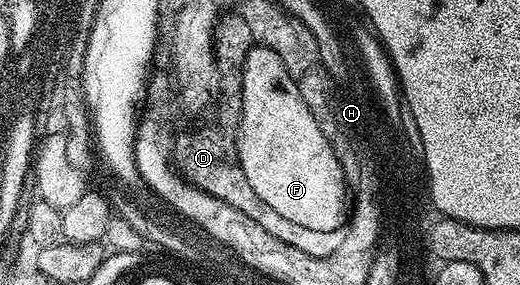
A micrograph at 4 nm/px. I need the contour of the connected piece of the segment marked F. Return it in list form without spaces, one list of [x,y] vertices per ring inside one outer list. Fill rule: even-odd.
[[[254,44],[247,52],[245,63],[241,69],[241,123],[235,130],[237,162],[243,168],[243,176],[247,176],[247,184],[269,208],[286,220],[293,220],[314,231],[329,232],[331,229],[344,227],[347,222],[347,187],[344,172],[339,160],[332,150],[327,136],[320,131],[316,117],[308,110],[300,95],[295,80],[288,75],[287,68],[279,55],[271,48]]]

